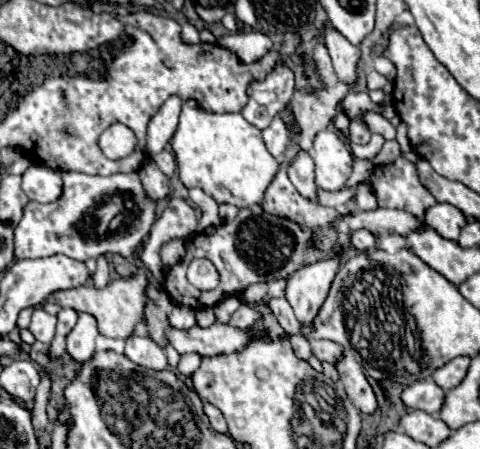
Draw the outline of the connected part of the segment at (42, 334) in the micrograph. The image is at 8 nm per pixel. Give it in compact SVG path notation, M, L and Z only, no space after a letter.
M36 307L32 313L32 323L28 327L32 331L32 335L42 341L42 343L50 343L54 337L54 329L56 329L56 317L48 315L42 307Z

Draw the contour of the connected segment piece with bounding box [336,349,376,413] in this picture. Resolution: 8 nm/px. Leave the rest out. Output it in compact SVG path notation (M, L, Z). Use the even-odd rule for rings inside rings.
M344 349L344 357L340 357L340 361L336 361L336 369L338 369L340 381L346 389L348 399L362 413L374 413L374 409L376 409L374 391L372 391L370 383L366 381L362 365L354 359L354 355L348 349Z

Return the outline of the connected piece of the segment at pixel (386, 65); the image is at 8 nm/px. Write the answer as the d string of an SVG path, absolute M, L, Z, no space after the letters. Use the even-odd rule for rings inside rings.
M378 56L374 59L376 71L384 75L389 81L393 81L396 76L396 68L390 60L382 58L385 57Z

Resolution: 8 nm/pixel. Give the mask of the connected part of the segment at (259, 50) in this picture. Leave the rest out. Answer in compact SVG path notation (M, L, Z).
M255 30L238 31L228 37L220 37L218 45L236 53L244 63L257 61L272 49L271 39L266 34Z

